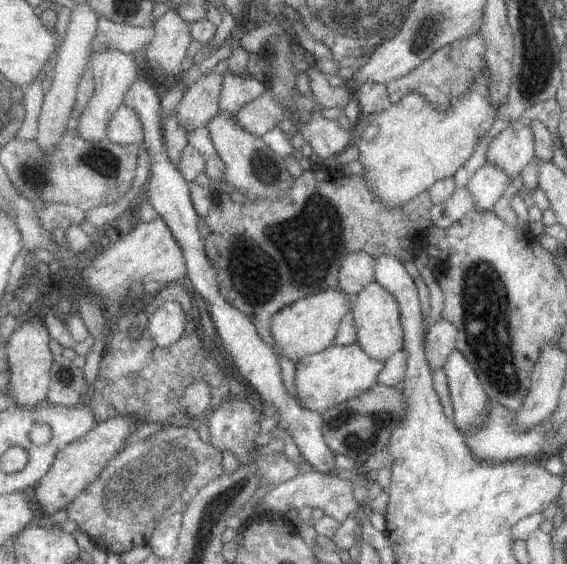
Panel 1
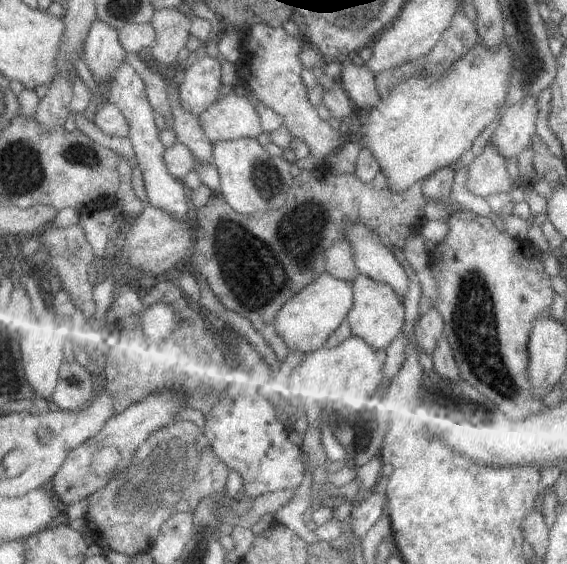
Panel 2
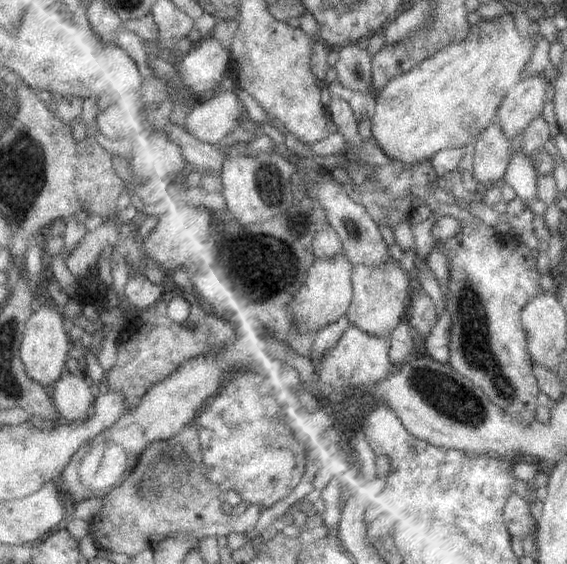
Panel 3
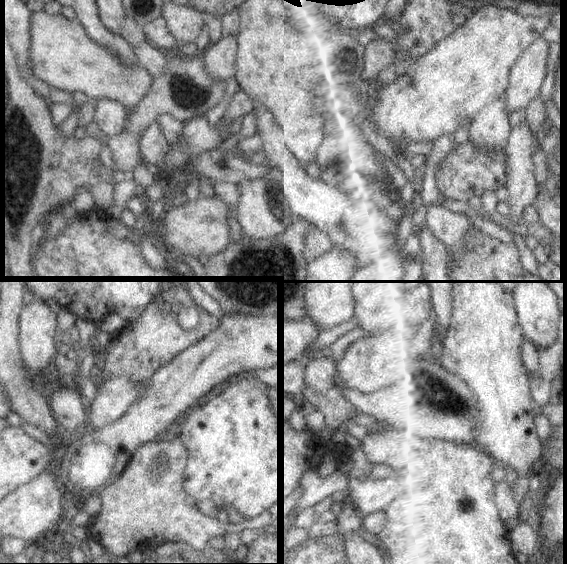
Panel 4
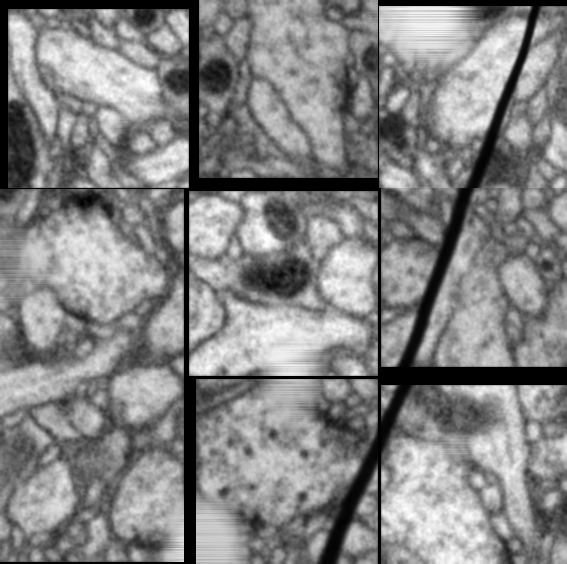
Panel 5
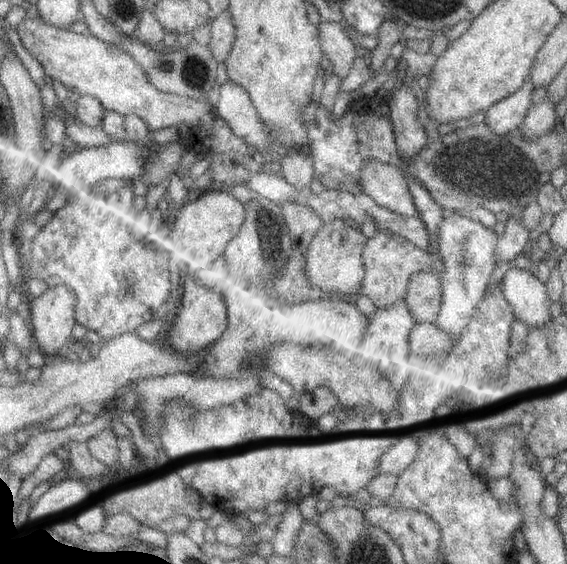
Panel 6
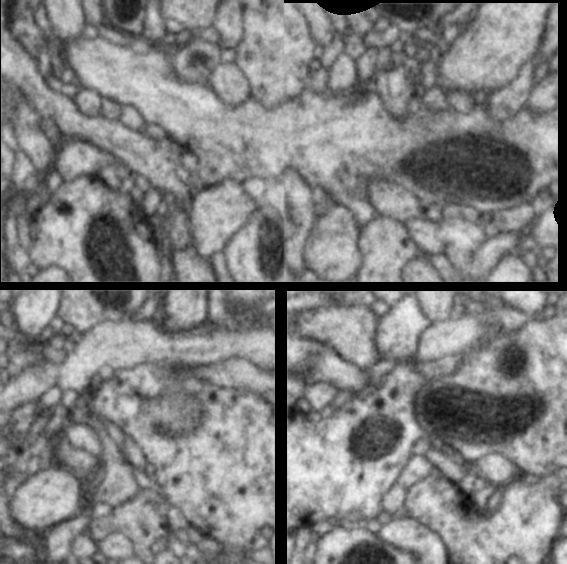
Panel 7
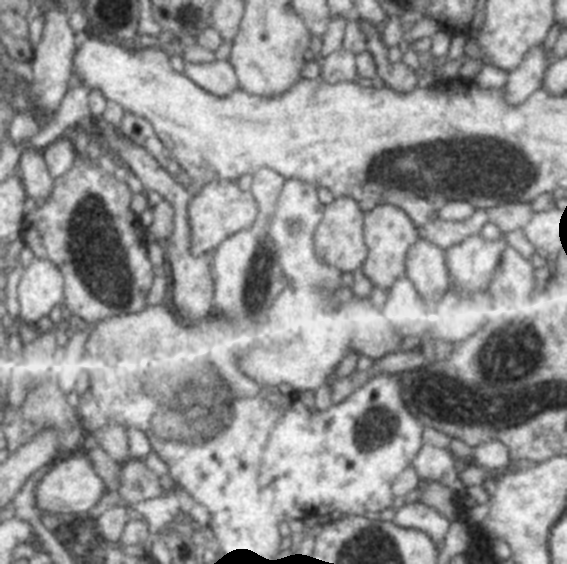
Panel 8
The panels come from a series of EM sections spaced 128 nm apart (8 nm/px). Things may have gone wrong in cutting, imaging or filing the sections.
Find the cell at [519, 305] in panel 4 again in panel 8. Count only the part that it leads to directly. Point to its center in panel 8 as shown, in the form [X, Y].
[514, 278]

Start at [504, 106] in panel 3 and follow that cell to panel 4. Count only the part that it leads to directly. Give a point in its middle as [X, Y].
[527, 77]

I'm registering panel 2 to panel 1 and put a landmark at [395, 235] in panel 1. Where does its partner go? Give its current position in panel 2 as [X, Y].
[390, 234]

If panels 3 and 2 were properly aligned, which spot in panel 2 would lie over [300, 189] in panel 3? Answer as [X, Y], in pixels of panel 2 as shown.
[299, 194]

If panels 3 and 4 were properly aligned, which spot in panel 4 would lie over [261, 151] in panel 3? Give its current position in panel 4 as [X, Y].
[272, 158]

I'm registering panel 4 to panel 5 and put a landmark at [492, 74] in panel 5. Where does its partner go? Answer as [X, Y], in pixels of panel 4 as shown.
[470, 55]

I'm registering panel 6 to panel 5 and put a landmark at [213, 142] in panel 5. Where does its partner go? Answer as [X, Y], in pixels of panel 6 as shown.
[194, 156]

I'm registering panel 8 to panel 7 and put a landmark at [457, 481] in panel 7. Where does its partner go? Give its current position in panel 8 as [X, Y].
[461, 472]

